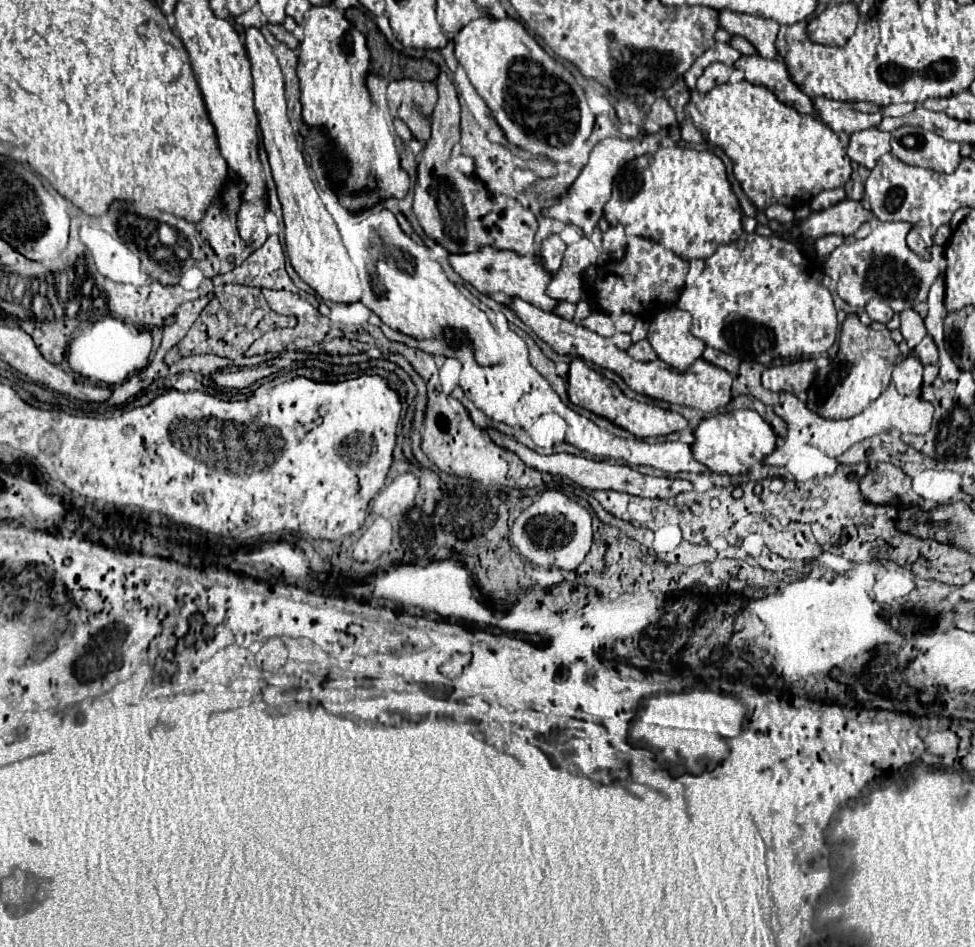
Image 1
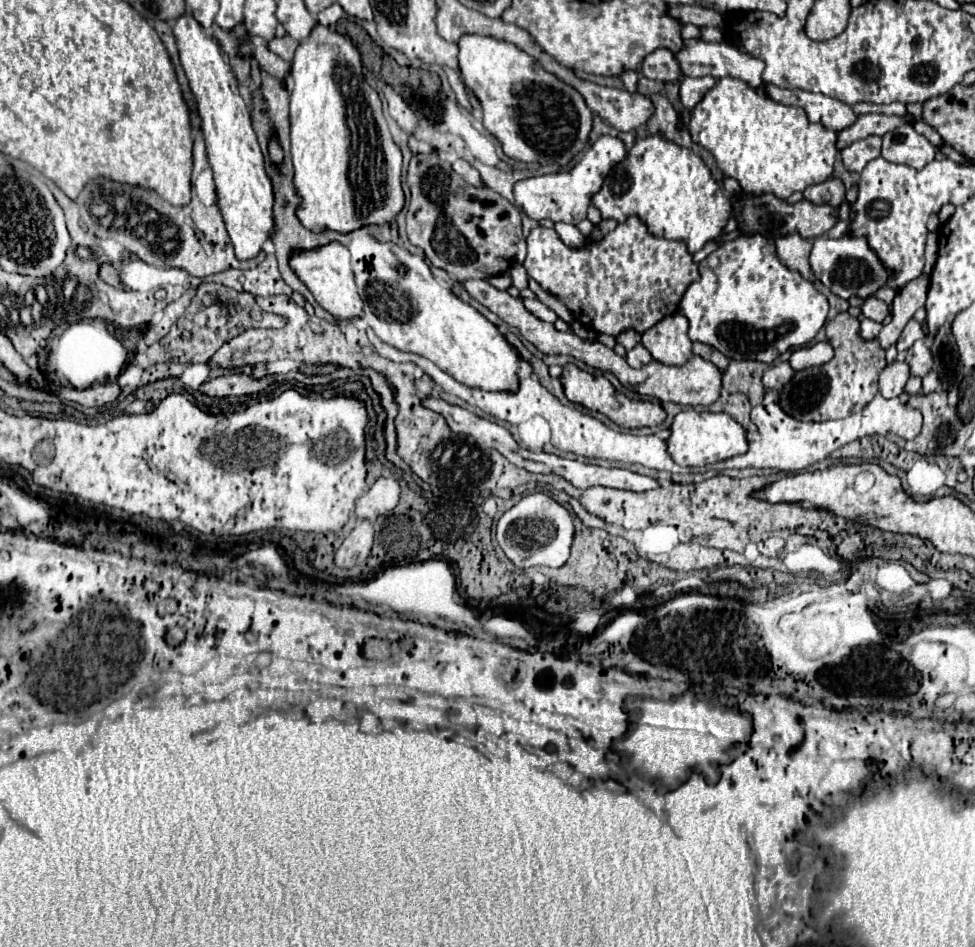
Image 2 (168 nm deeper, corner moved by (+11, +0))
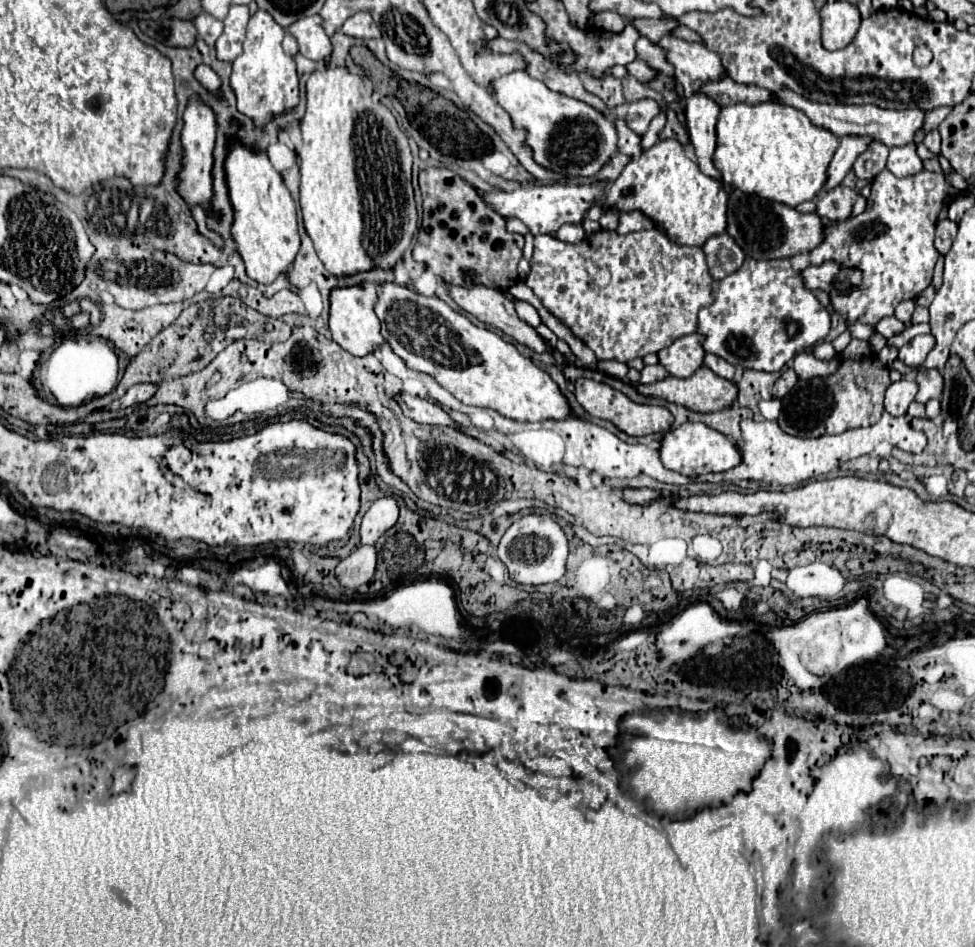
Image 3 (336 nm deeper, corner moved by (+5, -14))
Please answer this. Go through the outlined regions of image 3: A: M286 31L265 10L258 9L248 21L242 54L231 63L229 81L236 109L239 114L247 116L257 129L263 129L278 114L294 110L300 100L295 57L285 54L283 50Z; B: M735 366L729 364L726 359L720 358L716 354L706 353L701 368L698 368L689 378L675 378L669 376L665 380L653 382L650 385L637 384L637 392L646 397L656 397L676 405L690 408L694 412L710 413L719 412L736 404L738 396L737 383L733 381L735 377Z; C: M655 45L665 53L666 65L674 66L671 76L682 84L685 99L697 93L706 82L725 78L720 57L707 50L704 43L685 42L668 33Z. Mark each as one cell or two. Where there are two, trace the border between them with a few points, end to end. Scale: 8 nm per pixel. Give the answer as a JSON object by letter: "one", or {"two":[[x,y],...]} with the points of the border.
{"A":"one","B":{"two":[[703,365],[705,364],[715,373],[732,381]]},"C":"one"}

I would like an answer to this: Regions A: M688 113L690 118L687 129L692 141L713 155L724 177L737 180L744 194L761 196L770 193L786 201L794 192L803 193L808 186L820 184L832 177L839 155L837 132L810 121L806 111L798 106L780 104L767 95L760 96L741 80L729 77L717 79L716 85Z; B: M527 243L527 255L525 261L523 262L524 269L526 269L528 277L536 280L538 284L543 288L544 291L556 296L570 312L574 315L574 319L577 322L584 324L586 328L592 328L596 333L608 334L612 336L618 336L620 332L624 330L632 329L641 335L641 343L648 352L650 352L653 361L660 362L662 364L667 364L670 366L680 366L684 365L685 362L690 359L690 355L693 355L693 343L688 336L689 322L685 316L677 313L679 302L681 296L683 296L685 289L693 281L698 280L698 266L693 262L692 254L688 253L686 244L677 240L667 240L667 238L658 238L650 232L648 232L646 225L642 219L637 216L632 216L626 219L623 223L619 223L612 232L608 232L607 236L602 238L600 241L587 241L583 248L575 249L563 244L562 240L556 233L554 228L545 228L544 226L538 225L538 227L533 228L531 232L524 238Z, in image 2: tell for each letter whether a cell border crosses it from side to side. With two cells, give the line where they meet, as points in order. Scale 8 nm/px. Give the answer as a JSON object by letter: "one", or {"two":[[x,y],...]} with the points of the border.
{"A":"one","B":{"two":[[676,313],[670,313],[662,317],[648,327],[641,335]]}}

